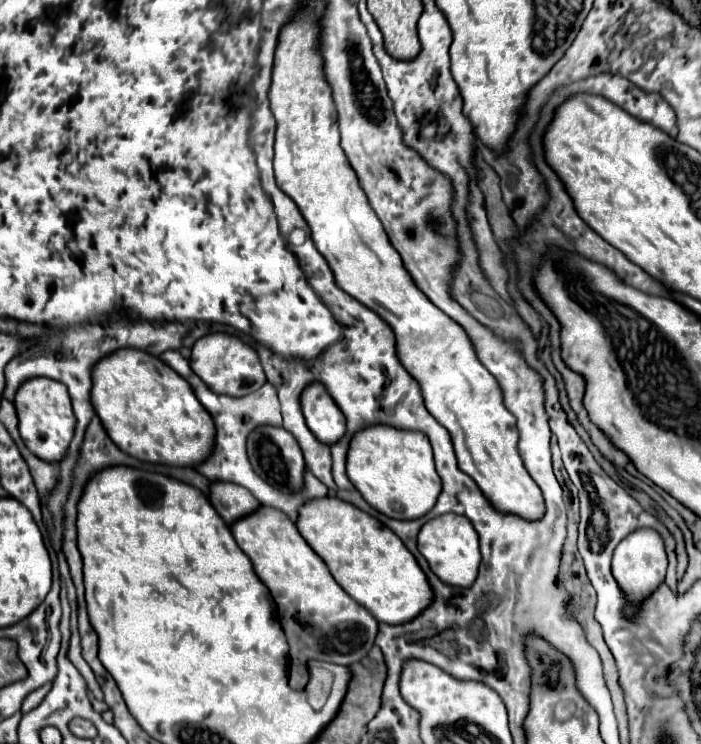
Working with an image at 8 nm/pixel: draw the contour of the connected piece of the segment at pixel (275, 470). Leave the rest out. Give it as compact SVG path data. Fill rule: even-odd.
M258 426L256 432L250 432L246 440L246 450L248 450L248 460L254 468L254 472L266 480L270 486L282 490L282 492L298 492L302 488L304 480L304 458L302 450L298 448L298 442L290 432L286 432L282 426Z

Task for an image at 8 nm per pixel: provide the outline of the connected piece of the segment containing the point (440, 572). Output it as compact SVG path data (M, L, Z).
M442 514L432 520L428 520L418 534L418 550L426 558L430 570L450 586L466 588L474 584L480 564L480 550L478 550L478 534L474 532L474 526L470 520L458 514Z

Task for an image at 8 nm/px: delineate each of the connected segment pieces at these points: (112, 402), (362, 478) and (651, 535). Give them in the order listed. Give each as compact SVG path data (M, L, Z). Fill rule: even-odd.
M120 348L96 362L90 400L114 444L138 460L196 466L212 450L214 422L194 396L188 380L144 350Z
M386 424L362 428L362 432L358 432L354 440L350 440L346 454L346 472L350 482L370 506L398 520L424 516L428 510L432 510L440 494L440 478L434 468L432 446L428 442L428 436L418 430L390 428ZM394 502L402 506L402 512L392 510Z
M636 530L632 532L632 536L626 536L616 546L612 556L612 576L622 588L622 592L626 594L626 604L622 608L626 618L634 618L640 606L644 604L644 600L658 590L658 586L664 582L666 566L668 566L668 560L664 552L664 542L660 534L654 530Z

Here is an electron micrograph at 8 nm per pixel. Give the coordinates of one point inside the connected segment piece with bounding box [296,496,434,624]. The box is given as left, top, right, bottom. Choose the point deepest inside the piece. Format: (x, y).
(366, 558)

